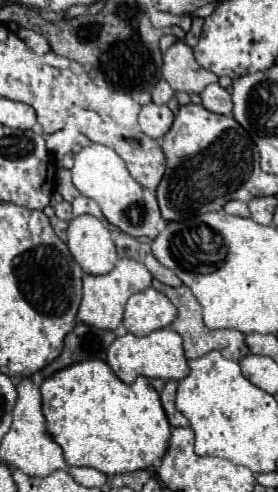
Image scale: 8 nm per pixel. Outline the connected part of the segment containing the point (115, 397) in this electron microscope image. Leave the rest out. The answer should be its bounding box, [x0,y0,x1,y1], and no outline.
[40,360,170,476]

